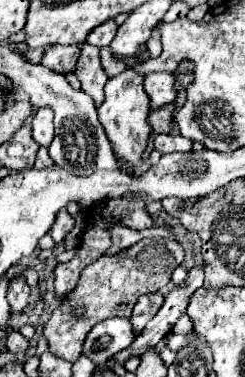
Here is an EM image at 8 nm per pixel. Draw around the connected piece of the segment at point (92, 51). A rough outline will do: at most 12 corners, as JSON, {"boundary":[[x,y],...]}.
{"boundary":[[81,45],[77,79],[93,97],[103,103],[107,75],[99,61],[99,49]]}

